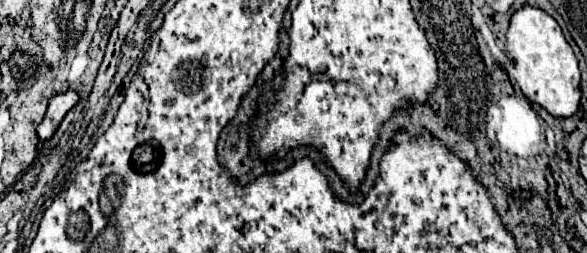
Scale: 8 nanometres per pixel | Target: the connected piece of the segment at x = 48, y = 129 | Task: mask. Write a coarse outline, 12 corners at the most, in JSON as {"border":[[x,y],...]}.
{"border":[[65,91],[49,101],[37,127],[39,141],[47,141],[69,109],[79,101],[75,91]]}

